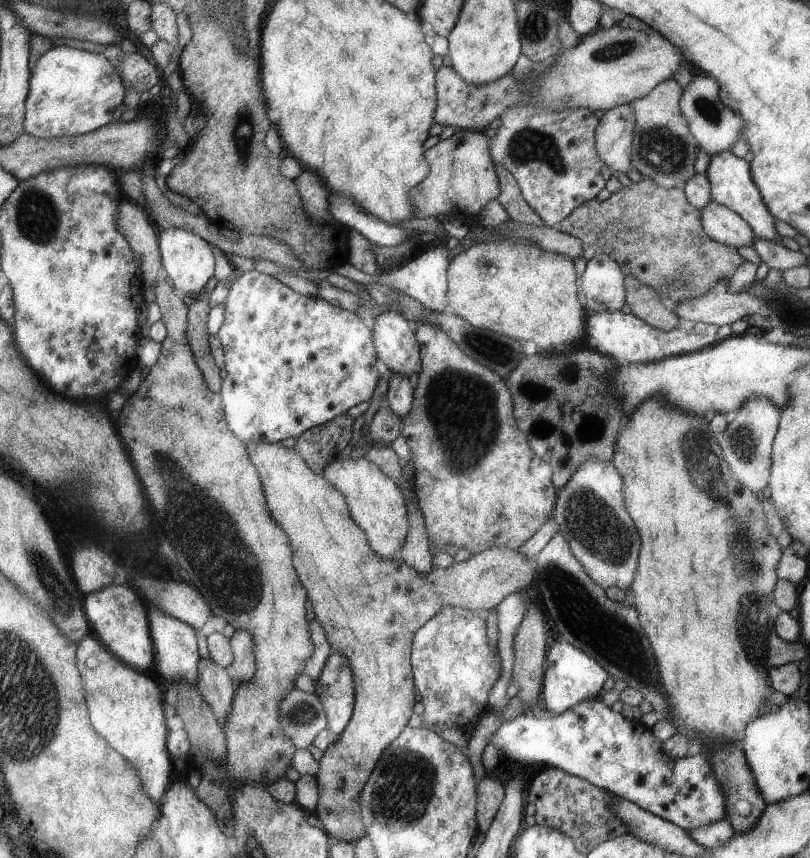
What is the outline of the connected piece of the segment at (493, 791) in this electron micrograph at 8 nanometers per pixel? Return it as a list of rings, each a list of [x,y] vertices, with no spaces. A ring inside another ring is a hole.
[[[481,773],[484,773],[485,777],[480,782],[478,791],[478,824],[479,830],[485,833],[490,828],[505,797],[505,786],[498,778],[493,778],[491,773]]]

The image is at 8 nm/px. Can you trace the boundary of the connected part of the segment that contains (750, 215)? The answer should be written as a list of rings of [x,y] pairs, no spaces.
[[[722,151],[711,156],[705,175],[709,177],[712,200],[718,204],[726,205],[740,214],[746,221],[749,221],[757,238],[780,243],[781,236],[776,234],[776,230],[774,230],[774,215],[769,211],[757,183],[753,180],[749,158],[743,159],[734,156],[733,152]]]

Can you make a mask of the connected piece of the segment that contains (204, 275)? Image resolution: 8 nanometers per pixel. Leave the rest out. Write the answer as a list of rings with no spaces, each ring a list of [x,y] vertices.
[[[178,227],[159,229],[157,239],[165,277],[180,294],[198,296],[201,290],[205,290],[206,282],[214,276],[214,252],[210,243],[204,242],[204,238],[194,231]]]

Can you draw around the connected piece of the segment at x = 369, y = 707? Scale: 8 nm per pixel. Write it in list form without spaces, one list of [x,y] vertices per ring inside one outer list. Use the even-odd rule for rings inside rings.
[[[248,441],[247,447],[250,451],[250,456],[253,457],[253,463],[257,467],[258,472],[262,472],[262,484],[266,484],[266,504],[270,504],[269,512],[274,512],[274,520],[278,524],[282,524],[282,528],[286,528],[286,534],[290,536],[289,544],[293,549],[293,565],[297,569],[297,575],[301,583],[309,590],[310,600],[314,603],[315,618],[319,620],[321,627],[324,627],[329,643],[333,646],[334,651],[340,651],[347,656],[351,669],[354,672],[354,684],[356,692],[356,704],[353,712],[353,718],[350,723],[341,732],[340,736],[323,752],[322,758],[319,760],[319,769],[315,774],[317,787],[319,790],[319,799],[314,814],[320,818],[322,828],[334,836],[336,840],[356,842],[365,834],[366,828],[362,818],[362,800],[361,796],[369,782],[377,764],[384,756],[385,751],[393,744],[393,740],[398,738],[398,735],[405,730],[410,716],[412,716],[412,706],[416,704],[416,689],[415,682],[412,680],[412,667],[410,666],[410,659],[412,658],[413,639],[417,632],[433,618],[438,615],[446,607],[458,607],[469,610],[470,612],[479,613],[481,610],[494,610],[506,596],[514,594],[526,587],[533,586],[532,582],[537,574],[537,567],[534,559],[527,559],[521,552],[506,547],[492,547],[478,554],[471,555],[470,559],[464,562],[454,563],[448,568],[441,568],[433,566],[430,572],[421,575],[414,567],[406,564],[399,559],[384,559],[370,549],[366,534],[356,522],[350,517],[348,505],[342,492],[334,487],[332,483],[325,477],[324,473],[314,472],[310,468],[305,458],[293,447],[286,447],[279,442],[263,443],[258,441]]]

